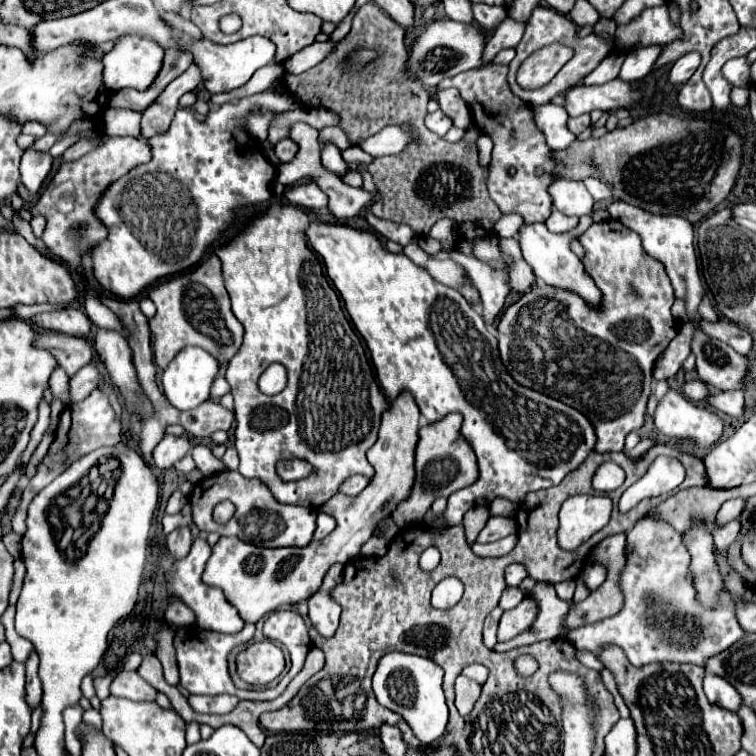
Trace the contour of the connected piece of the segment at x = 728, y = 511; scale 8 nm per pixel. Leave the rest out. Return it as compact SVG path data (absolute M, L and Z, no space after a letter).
M733 498L733 500L727 500L719 514L717 514L717 522L719 524L725 524L727 520L733 520L733 518L739 518L739 514L743 512L743 506L745 506L745 500L743 498Z

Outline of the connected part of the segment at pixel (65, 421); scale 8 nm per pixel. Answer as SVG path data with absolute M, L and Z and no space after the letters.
M93 390L83 402L77 404L69 404L65 406L61 418L59 418L59 428L55 434L55 440L49 446L47 456L43 458L43 462L37 466L37 474L29 480L29 484L23 488L21 492L21 500L19 506L11 518L11 526L15 534L25 534L25 516L27 516L27 506L33 500L35 494L39 494L55 476L59 476L73 460L85 456L87 452L99 448L99 446L115 446L119 444L121 438L121 424L115 418L115 412L107 400L107 396L101 390Z

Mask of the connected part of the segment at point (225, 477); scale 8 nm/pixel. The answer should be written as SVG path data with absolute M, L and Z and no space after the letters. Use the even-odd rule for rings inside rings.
M225 472L217 476L209 476L201 480L193 492L189 494L193 502L193 522L201 532L217 532L221 536L237 536L249 544L263 548L279 548L279 546L307 546L313 540L315 532L315 510L291 504L279 504L269 488L261 484L257 478L243 478L239 472ZM221 500L231 500L237 506L235 516L227 524L215 524L213 508Z

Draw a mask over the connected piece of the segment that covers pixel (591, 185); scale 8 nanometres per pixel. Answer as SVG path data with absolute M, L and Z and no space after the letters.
M587 178L585 186L587 186L587 190L591 192L591 196L595 200L609 200L611 198L611 190L601 180L597 180L597 178Z

